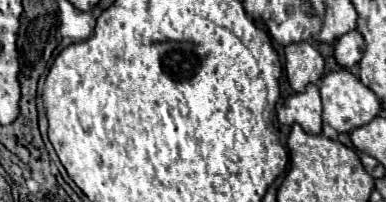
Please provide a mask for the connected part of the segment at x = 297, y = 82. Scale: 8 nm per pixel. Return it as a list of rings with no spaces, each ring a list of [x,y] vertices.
[[[296,42],[286,46],[286,76],[294,92],[304,92],[312,82],[318,82],[324,72],[324,58],[308,42]]]

